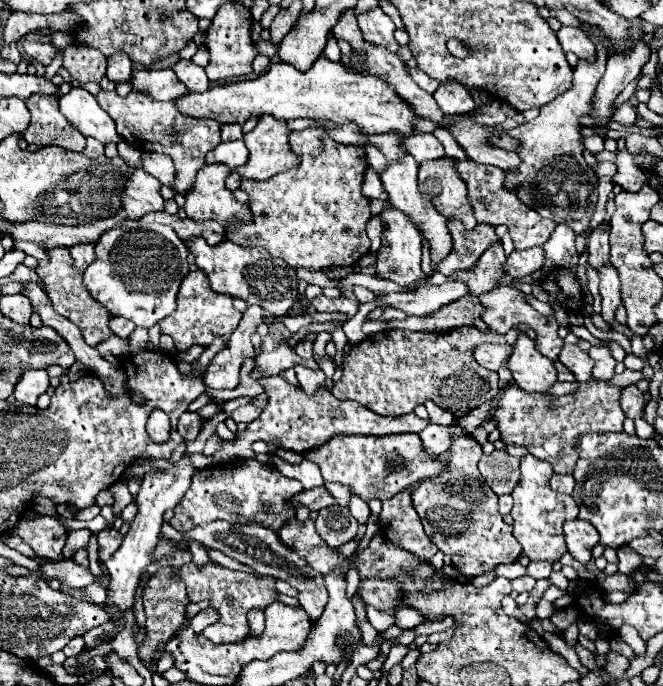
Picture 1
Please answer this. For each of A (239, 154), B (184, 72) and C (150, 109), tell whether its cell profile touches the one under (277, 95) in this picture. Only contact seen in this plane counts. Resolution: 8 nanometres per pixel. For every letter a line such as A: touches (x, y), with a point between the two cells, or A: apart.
A: apart
B: touches (199, 92)
C: touches (196, 117)

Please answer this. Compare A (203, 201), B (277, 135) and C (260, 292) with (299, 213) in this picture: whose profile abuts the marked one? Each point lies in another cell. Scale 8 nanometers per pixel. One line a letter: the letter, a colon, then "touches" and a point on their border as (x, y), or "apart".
A: touches (252, 216)
B: touches (282, 171)
C: touches (265, 251)

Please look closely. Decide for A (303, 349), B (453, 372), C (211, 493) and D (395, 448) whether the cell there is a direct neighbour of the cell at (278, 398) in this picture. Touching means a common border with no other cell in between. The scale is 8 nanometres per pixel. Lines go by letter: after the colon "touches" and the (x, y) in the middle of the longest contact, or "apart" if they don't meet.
A: apart
B: touches (368, 407)
C: touches (234, 460)
D: touches (359, 433)

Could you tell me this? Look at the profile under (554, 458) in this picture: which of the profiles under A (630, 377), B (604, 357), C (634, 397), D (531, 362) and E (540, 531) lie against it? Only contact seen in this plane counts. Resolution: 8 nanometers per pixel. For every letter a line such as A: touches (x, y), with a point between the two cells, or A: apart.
A: touches (615, 385)
B: touches (601, 379)
C: touches (621, 406)
D: touches (531, 394)
E: touches (543, 459)

